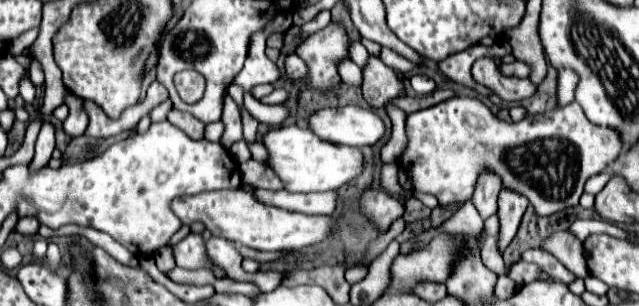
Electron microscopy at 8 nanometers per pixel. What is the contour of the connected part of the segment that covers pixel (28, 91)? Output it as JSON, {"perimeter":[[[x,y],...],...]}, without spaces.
{"perimeter":[[[26,69],[26,71],[24,71],[24,79],[20,81],[20,97],[22,97],[24,101],[32,103],[35,95],[35,88],[32,87],[32,81],[30,81],[30,73],[28,73],[28,69]]]}

